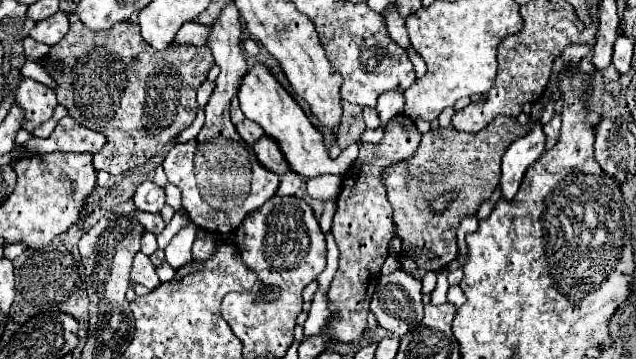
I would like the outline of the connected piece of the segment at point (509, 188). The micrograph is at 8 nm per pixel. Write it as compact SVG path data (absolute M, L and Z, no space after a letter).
M537 124L537 128L529 132L529 136L523 136L521 140L515 140L509 146L501 162L501 180L499 180L501 196L505 200L515 198L527 168L533 166L543 152L545 152L545 134L541 124Z

